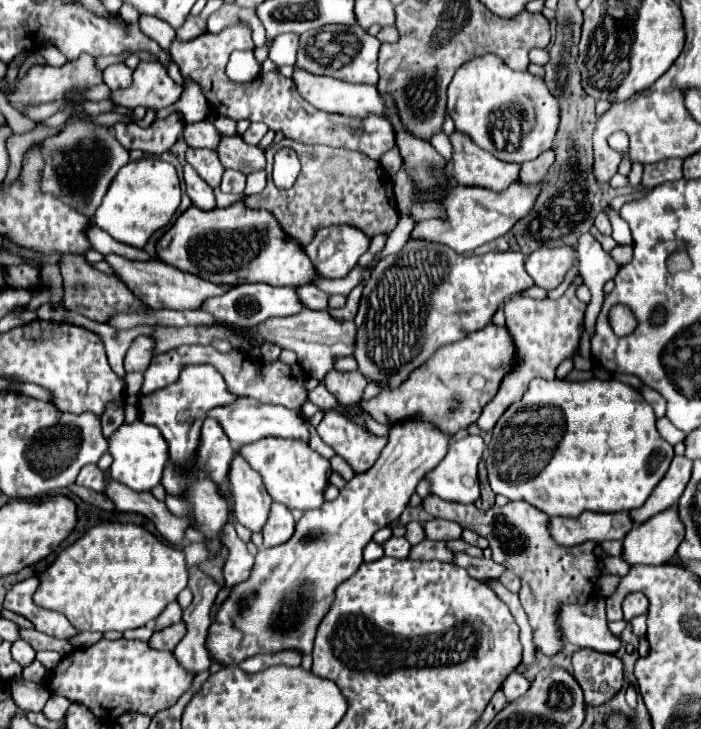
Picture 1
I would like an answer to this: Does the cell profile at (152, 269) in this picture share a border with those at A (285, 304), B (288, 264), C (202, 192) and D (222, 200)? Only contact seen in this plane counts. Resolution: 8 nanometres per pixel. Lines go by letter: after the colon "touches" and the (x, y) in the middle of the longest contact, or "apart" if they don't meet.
A: touches (218, 296)
B: touches (193, 273)
C: apart
D: apart

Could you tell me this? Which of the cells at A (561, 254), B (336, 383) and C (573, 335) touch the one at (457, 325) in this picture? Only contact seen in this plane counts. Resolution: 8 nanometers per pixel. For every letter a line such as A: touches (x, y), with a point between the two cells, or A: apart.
A: touches (527, 271)
B: touches (363, 375)
C: touches (510, 297)

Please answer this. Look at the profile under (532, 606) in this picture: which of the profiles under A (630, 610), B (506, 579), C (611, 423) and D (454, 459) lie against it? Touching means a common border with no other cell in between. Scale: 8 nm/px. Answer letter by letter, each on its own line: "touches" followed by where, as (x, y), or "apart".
A: apart
B: touches (516, 577)
C: touches (530, 504)
D: touches (450, 501)

